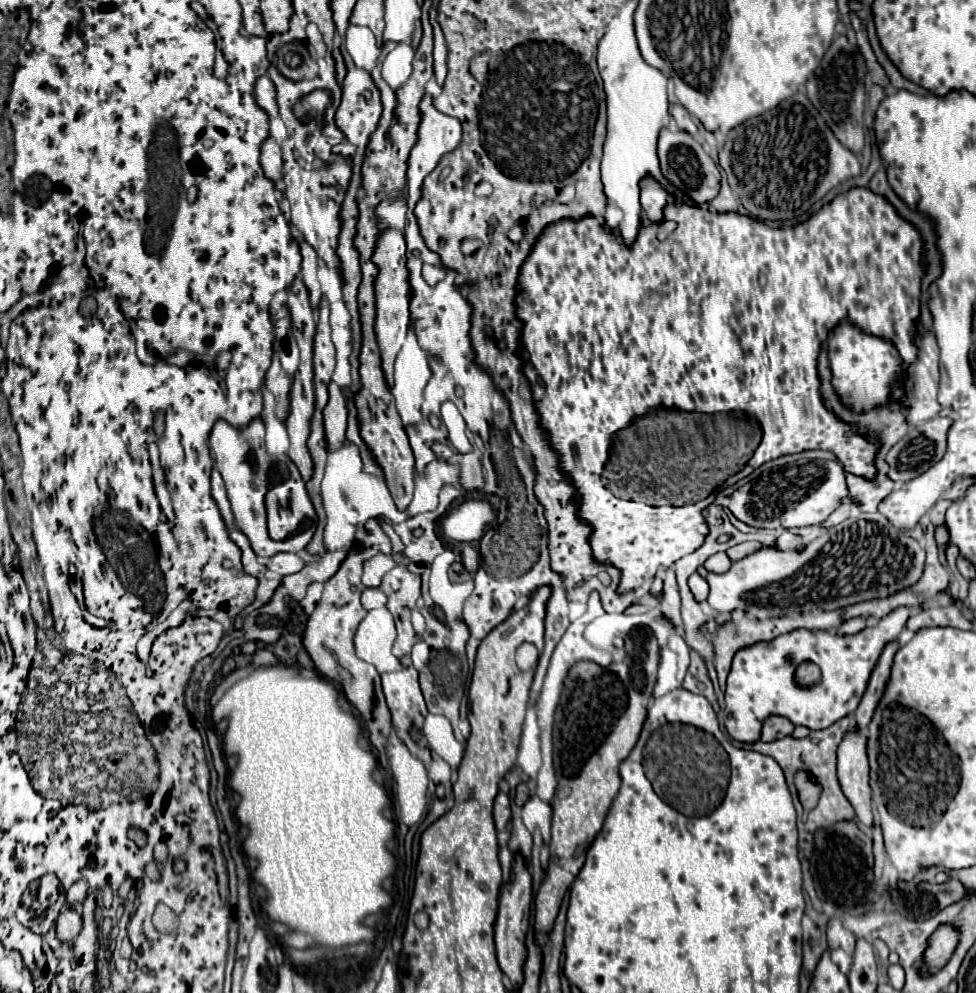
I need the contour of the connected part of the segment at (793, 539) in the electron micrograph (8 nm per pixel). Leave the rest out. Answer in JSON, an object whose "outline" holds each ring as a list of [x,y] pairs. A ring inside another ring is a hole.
{"outline":[[[784,532],[784,534],[778,538],[776,544],[778,544],[778,548],[796,548],[796,550],[802,548],[800,538],[798,538],[796,534],[792,534],[792,532]]]}

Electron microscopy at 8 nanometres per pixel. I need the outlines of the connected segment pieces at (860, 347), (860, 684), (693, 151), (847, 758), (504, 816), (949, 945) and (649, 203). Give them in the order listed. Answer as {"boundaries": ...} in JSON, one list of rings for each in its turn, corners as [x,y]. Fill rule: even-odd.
{"boundaries":[[[[840,324],[828,338],[828,358],[832,370],[832,384],[840,394],[842,402],[852,410],[870,410],[878,404],[888,404],[892,380],[900,370],[900,358],[888,340],[876,340],[876,336],[864,336],[852,324]]],[[[896,608],[884,616],[878,626],[866,626],[858,634],[838,636],[830,632],[808,632],[796,630],[768,644],[756,644],[744,648],[734,656],[732,672],[728,674],[726,684],[726,710],[724,726],[728,734],[738,742],[756,742],[760,740],[760,728],[764,718],[778,714],[790,718],[796,726],[808,726],[810,730],[822,730],[834,724],[836,720],[856,712],[856,706],[866,690],[868,678],[884,650],[884,646],[898,638],[910,608]],[[786,644],[792,644],[792,654],[786,650]],[[810,660],[820,666],[822,680],[814,688],[806,690],[794,682],[794,670],[800,662]]],[[[668,128],[660,130],[658,138],[658,158],[660,170],[668,182],[672,182],[678,190],[682,190],[694,204],[708,204],[720,192],[720,172],[714,160],[702,150],[702,146],[684,130],[670,132]]],[[[850,728],[838,748],[838,782],[844,796],[850,800],[856,820],[866,826],[874,826],[872,792],[868,786],[868,756],[866,738]]],[[[498,792],[496,800],[494,800],[494,822],[496,822],[496,830],[498,830],[498,832],[508,830],[510,818],[512,818],[512,814],[510,814],[508,796],[506,796],[504,792]]],[[[950,924],[940,926],[930,940],[928,952],[924,954],[924,970],[922,972],[936,972],[948,962],[948,956],[952,956],[956,948],[956,940],[960,938],[958,930],[954,930]]],[[[644,180],[644,184],[640,184],[642,192],[640,192],[640,204],[648,216],[650,222],[662,222],[664,220],[664,206],[668,202],[668,194],[664,188],[660,188],[660,184],[652,184],[652,180]]]]}

